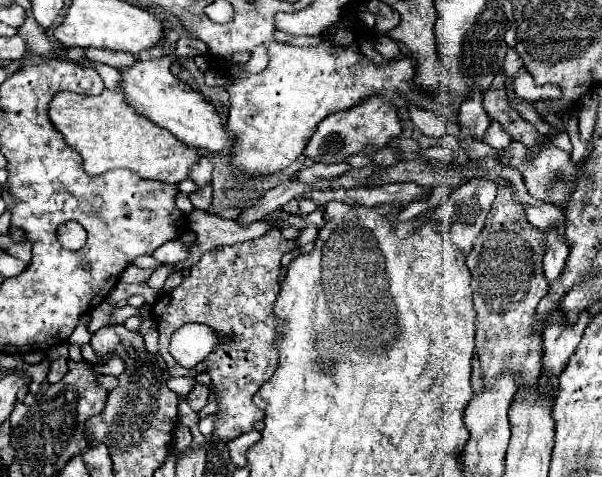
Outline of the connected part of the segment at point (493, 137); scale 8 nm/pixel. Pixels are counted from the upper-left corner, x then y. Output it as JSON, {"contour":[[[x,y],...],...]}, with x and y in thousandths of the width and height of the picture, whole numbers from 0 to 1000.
{"contour":[[[816,252],[806,285],[799,289],[802,302],[809,302],[809,306],[816,306],[816,310],[826,310],[826,314],[829,314],[829,310],[842,310],[842,306],[849,302],[849,294],[852,294],[852,289],[832,268],[832,260],[829,260],[826,252]]]}

